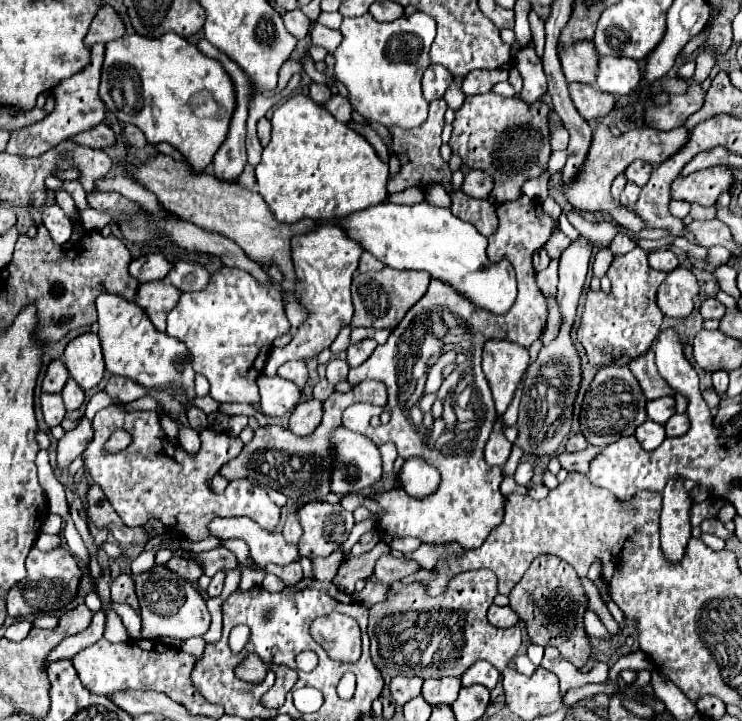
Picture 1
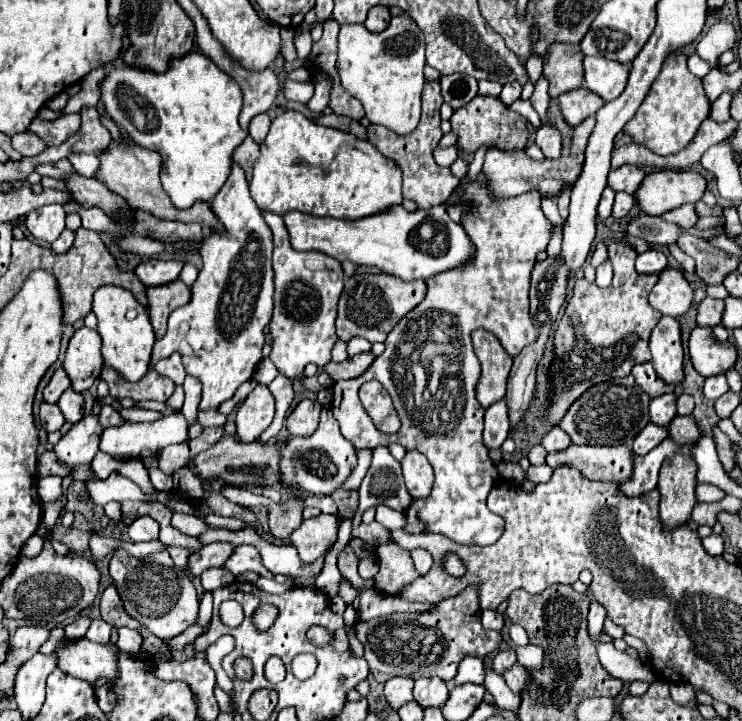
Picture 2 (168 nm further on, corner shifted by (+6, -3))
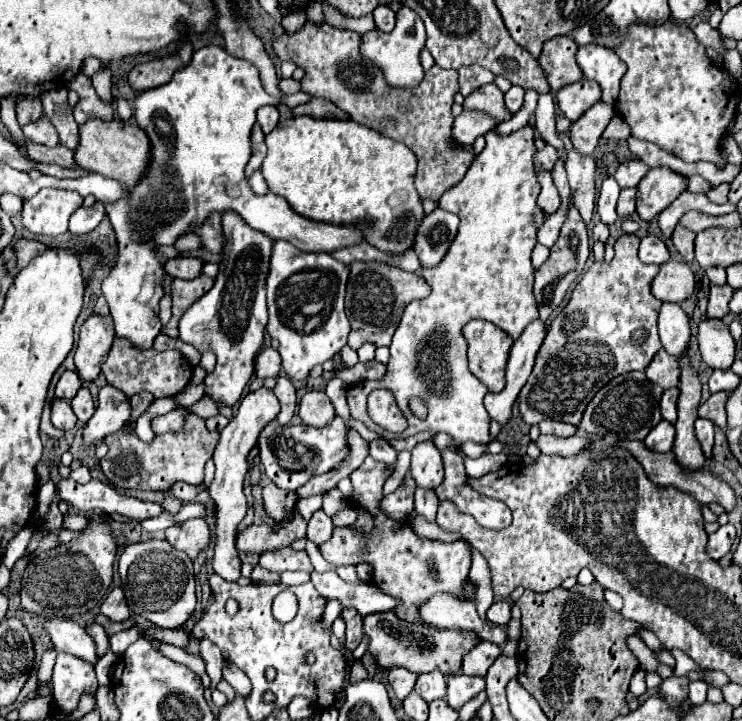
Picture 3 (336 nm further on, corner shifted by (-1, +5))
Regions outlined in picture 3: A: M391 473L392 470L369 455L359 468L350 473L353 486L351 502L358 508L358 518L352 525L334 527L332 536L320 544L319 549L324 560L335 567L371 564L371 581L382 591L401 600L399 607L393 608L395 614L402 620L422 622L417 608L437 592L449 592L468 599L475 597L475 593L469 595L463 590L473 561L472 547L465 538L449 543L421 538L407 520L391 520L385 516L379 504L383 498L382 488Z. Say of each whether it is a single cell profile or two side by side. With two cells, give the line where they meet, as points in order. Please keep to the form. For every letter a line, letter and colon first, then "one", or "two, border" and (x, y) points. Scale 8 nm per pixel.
A: one

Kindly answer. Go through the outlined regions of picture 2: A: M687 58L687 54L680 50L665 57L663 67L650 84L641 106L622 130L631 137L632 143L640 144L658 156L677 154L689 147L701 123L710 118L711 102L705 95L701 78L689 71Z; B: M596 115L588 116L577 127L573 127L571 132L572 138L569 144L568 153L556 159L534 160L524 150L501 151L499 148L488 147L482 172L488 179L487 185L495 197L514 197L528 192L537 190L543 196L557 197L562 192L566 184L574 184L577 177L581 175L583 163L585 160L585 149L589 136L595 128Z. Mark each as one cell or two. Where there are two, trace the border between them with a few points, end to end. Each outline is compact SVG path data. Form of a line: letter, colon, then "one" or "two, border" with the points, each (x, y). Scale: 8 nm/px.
A: one
B: one

